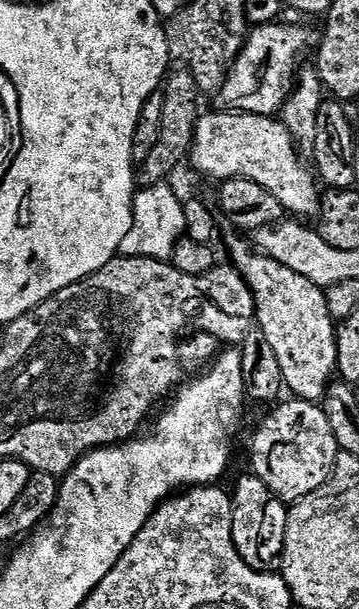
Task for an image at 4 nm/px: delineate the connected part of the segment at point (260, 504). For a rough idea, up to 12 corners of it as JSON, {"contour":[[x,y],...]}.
{"contour":[[252,475],[232,494],[233,542],[256,573],[285,553],[289,505]]}

